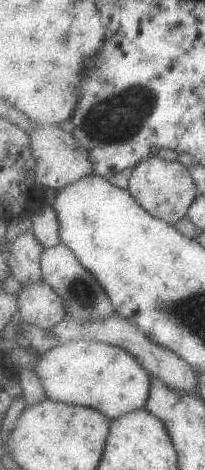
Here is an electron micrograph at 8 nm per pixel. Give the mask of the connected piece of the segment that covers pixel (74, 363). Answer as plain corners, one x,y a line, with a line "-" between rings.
97,340
70,341
42,355
36,371
50,399
95,408
116,419
147,408
152,394
153,375
130,352

